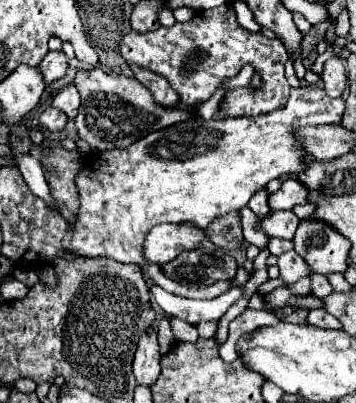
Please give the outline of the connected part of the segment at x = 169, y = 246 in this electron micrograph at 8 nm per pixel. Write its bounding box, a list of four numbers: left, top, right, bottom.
[143,224,207,264]

